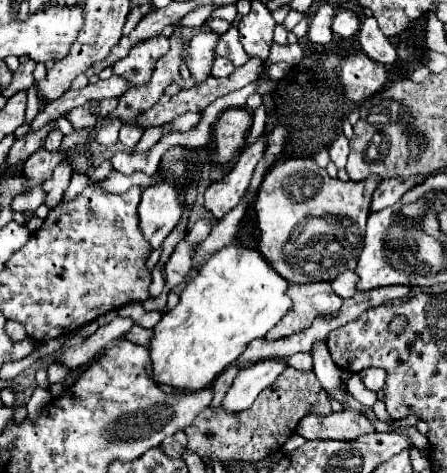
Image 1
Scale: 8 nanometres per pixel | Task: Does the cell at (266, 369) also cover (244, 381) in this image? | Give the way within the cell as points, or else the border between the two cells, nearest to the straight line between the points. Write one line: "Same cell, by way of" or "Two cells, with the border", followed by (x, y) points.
Same cell, by way of (255, 374)

